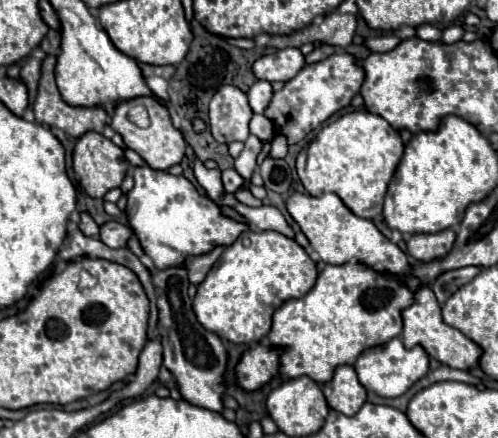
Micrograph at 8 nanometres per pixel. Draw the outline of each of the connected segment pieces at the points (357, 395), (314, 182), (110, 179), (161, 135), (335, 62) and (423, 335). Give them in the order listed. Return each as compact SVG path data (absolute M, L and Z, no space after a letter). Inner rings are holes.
M340 365L326 385L322 385L328 405L348 417L358 413L366 401L366 389L360 385L352 365Z
M352 111L322 127L322 131L308 145L306 165L296 171L310 195L332 191L354 215L374 219L382 213L386 187L402 153L404 143L388 121L370 111Z
M90 131L90 133L82 135L74 147L74 171L80 179L80 185L84 187L84 191L90 197L104 197L110 189L120 187L122 179L126 177L128 167L130 167L130 163L124 157L124 151L100 133Z
M136 97L136 99L130 99L130 101L120 101L120 103L116 103L114 109L112 109L110 127L124 139L126 147L128 147L128 149L134 149L134 151L146 161L146 165L152 167L152 169L168 169L168 167L180 163L182 157L184 157L184 151L186 151L184 137L182 137L182 133L174 127L168 107L162 105L162 103L160 103L158 99L154 99L154 97ZM134 105L146 105L146 109L148 109L148 113L150 113L150 119L152 119L152 125L150 125L148 129L138 129L136 125L132 125L132 123L126 119L126 113L128 113Z
M334 53L324 61L306 65L294 79L284 83L284 89L274 91L268 107L264 109L264 117L274 123L276 135L284 135L288 139L288 145L294 145L326 119L330 119L336 111L344 109L360 91L364 77L366 71L354 55Z
M410 279L408 285L410 285L410 289L414 289L416 303L412 307L404 309L404 313L402 313L402 317L404 317L404 331L402 331L404 347L412 349L414 345L422 345L430 357L434 357L436 361L440 361L452 369L470 371L472 367L478 367L480 357L482 357L482 349L472 339L468 339L464 333L460 333L458 329L444 323L442 313L440 313L440 305L438 305L432 289L422 287L414 279Z

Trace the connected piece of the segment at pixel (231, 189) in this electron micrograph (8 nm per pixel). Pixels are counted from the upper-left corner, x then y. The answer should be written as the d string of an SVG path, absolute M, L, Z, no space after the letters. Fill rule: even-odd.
M226 169L222 171L222 183L228 193L236 193L244 185L244 179L234 169Z

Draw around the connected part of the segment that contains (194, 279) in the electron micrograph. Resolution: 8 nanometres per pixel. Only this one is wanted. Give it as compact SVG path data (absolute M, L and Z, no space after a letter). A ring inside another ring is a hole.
M218 247L218 249L214 249L214 251L208 253L208 255L190 257L190 261L186 261L186 267L188 267L188 281L190 281L192 285L200 285L200 283L206 279L208 271L214 267L214 263L220 259L222 251L224 251L224 249Z

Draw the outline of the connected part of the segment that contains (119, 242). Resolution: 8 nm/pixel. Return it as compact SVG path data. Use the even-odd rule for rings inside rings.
M110 221L100 227L100 241L112 249L126 247L126 241L130 239L130 235L132 235L132 229L116 221Z

